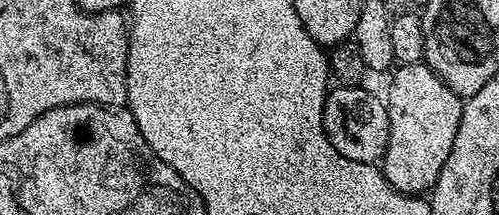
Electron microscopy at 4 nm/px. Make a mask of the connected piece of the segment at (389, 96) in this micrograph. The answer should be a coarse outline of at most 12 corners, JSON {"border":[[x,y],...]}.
{"border":[[425,61],[384,93],[380,169],[392,188],[433,190],[464,102]]}

